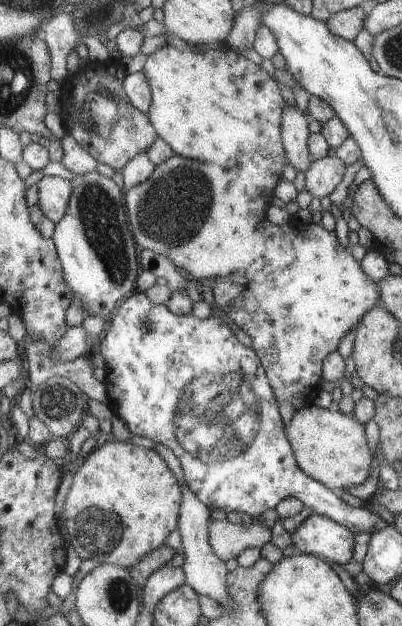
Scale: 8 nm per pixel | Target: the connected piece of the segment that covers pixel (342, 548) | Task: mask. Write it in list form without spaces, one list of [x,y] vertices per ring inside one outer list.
[[[312,514],[292,534],[296,552],[324,557],[338,565],[349,563],[355,553],[355,534],[325,515]]]

